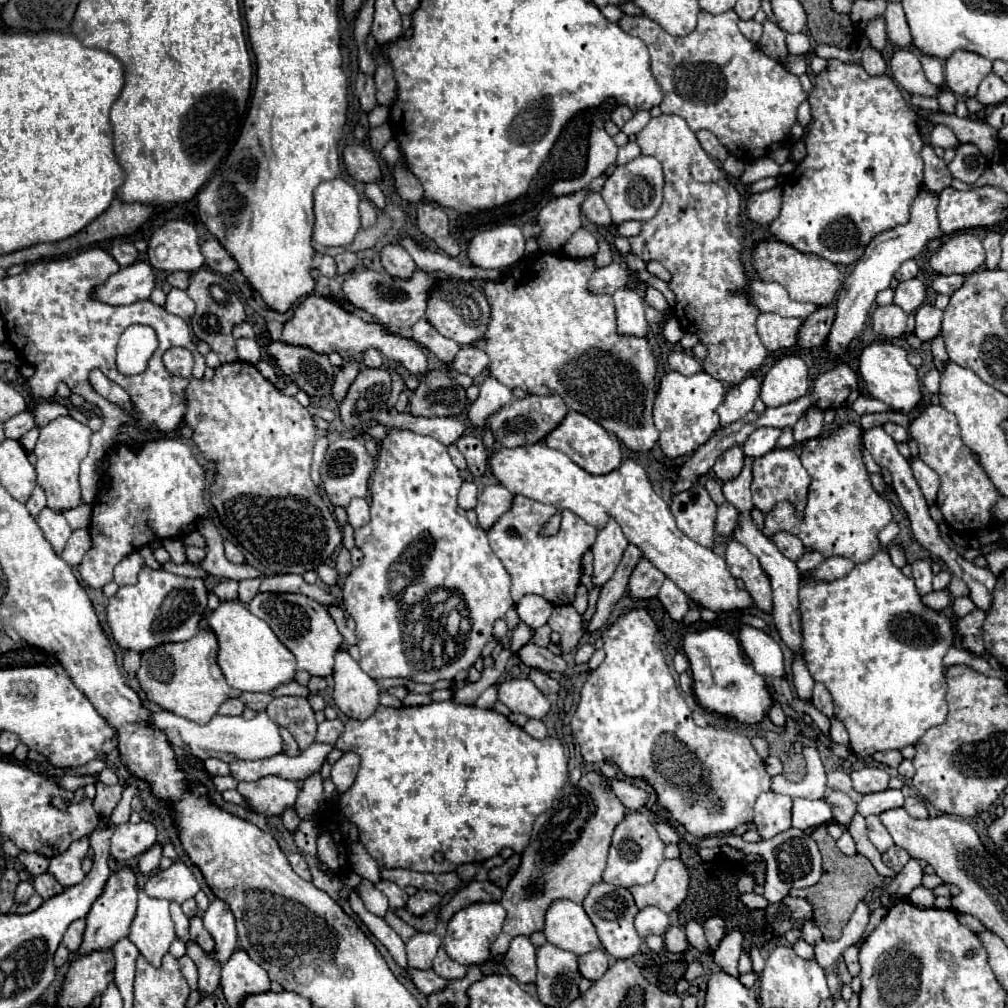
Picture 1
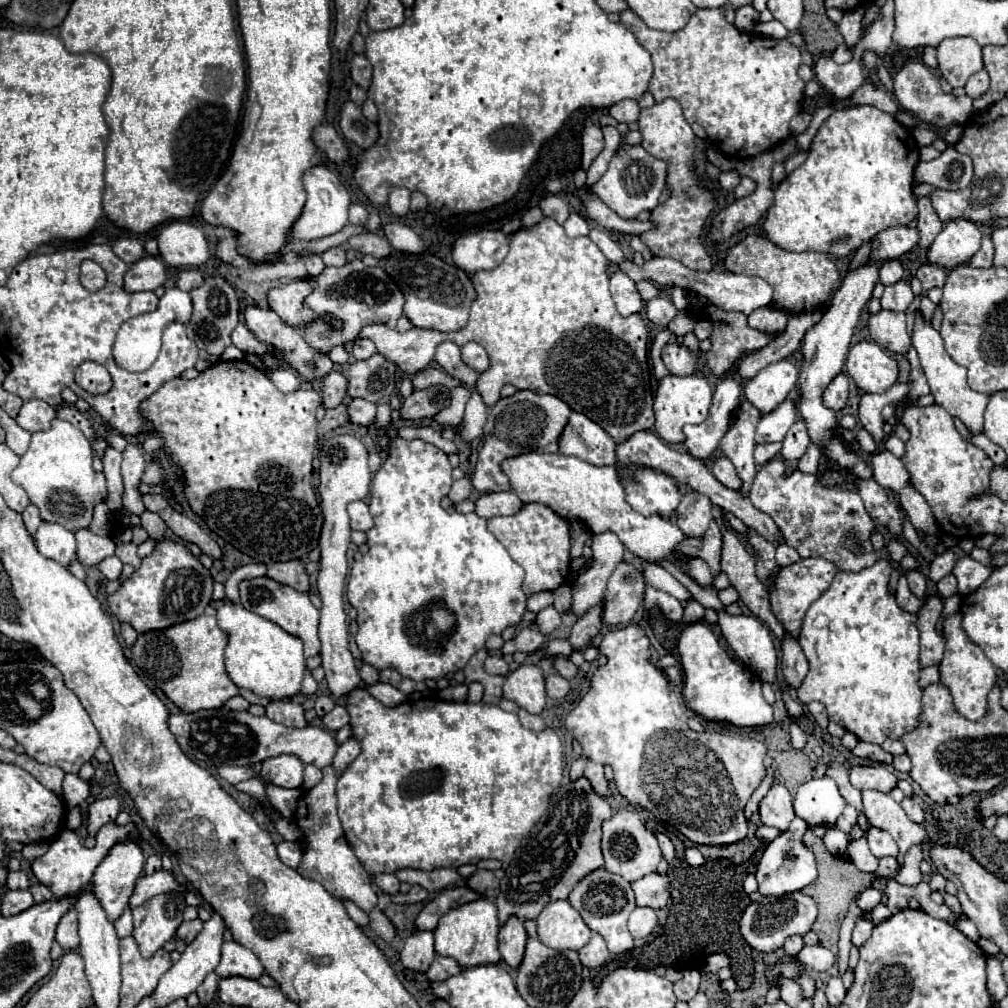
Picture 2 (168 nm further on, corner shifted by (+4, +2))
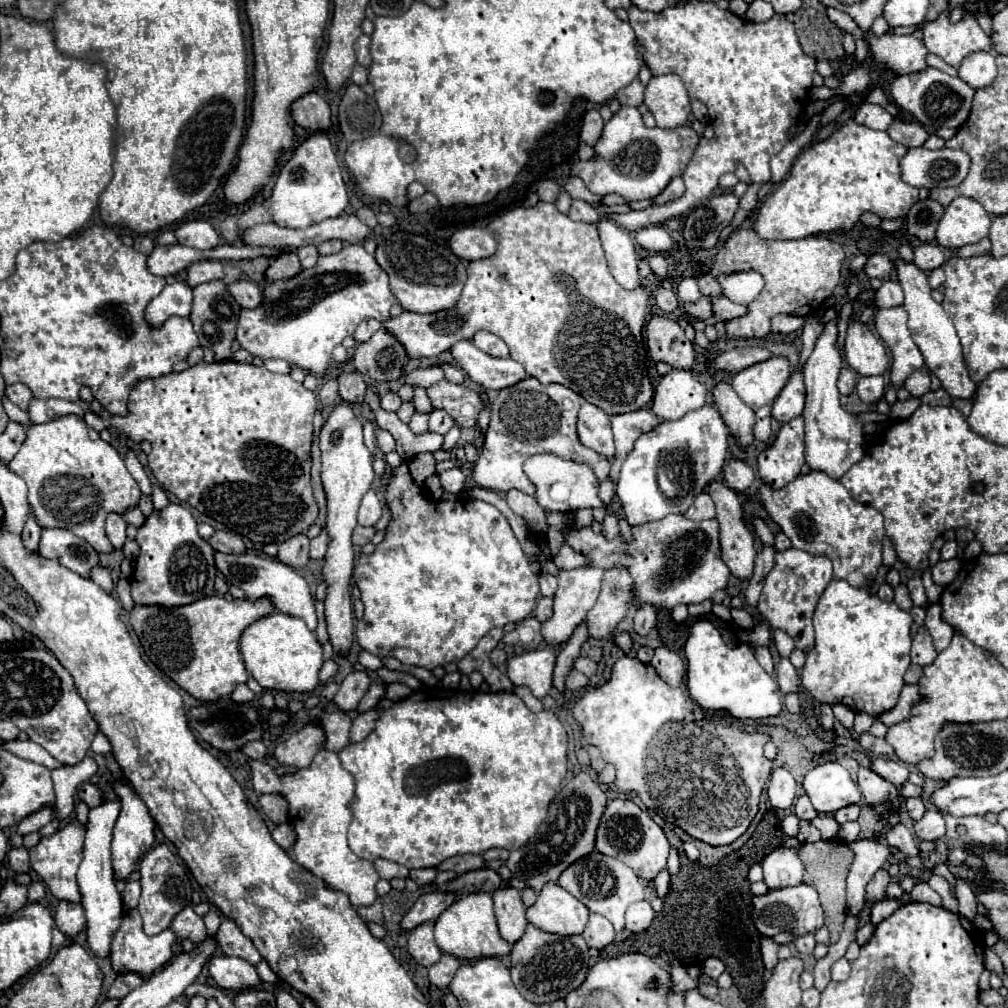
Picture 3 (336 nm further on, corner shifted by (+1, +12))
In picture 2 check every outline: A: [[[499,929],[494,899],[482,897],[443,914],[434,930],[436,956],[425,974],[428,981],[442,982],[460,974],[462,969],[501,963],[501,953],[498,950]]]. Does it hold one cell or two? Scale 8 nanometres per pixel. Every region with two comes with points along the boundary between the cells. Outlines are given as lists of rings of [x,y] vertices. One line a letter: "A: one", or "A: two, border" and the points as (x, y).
A: two, border (436, 954), (452, 957), (462, 968)

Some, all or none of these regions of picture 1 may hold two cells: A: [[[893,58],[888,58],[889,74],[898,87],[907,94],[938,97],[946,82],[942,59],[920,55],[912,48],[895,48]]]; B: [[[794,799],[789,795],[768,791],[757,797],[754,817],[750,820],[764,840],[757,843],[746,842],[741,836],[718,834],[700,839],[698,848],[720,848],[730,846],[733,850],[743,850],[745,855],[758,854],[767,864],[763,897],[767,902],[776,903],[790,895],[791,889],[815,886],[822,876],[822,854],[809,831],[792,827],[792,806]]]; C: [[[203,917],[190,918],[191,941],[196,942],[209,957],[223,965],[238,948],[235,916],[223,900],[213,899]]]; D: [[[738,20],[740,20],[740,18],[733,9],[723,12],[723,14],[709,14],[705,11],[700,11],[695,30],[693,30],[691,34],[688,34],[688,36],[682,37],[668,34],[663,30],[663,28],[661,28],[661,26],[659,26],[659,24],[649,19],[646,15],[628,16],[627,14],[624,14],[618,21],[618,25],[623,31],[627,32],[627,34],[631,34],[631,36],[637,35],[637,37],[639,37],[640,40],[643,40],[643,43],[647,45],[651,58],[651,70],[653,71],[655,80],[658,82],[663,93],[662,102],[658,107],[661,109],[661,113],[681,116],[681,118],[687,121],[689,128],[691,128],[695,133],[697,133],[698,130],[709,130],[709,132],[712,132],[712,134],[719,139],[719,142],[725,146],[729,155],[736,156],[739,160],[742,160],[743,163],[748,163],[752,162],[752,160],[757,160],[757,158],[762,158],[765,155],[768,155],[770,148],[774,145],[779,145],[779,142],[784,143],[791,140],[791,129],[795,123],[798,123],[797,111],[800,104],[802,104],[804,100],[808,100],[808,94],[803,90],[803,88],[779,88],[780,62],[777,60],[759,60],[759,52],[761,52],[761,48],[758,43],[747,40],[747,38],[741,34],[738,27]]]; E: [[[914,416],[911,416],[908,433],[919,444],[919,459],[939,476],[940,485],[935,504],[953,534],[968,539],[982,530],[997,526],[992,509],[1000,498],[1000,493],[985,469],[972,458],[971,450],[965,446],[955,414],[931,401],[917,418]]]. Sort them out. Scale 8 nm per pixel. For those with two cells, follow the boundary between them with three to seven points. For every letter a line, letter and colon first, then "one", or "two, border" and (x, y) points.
A: two, border (921, 56), (921, 67), (924, 75), (932, 83), (942, 88)
B: two, border (792, 827), (780, 831), (773, 837), (764, 839)
C: two, border (202, 918), (203, 926), (213, 942), (212, 949), (208, 953)
D: one
E: one

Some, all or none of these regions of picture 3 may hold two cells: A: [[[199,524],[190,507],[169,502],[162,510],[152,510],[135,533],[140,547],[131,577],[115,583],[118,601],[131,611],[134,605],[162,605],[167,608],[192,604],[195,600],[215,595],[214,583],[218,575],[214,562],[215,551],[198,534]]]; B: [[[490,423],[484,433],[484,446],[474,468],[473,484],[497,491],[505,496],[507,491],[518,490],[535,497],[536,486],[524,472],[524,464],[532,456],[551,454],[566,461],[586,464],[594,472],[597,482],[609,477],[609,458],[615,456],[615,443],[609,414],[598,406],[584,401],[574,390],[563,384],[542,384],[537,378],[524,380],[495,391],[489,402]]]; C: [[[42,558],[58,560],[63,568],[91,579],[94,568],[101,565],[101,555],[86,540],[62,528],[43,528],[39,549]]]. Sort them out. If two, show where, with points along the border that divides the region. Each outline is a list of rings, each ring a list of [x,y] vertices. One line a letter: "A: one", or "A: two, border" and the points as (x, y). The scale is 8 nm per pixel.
A: two, border (129, 577), (130, 595), (135, 604)
B: two, border (585, 401), (579, 408), (576, 417), (578, 439), (584, 445), (608, 458)
C: one

